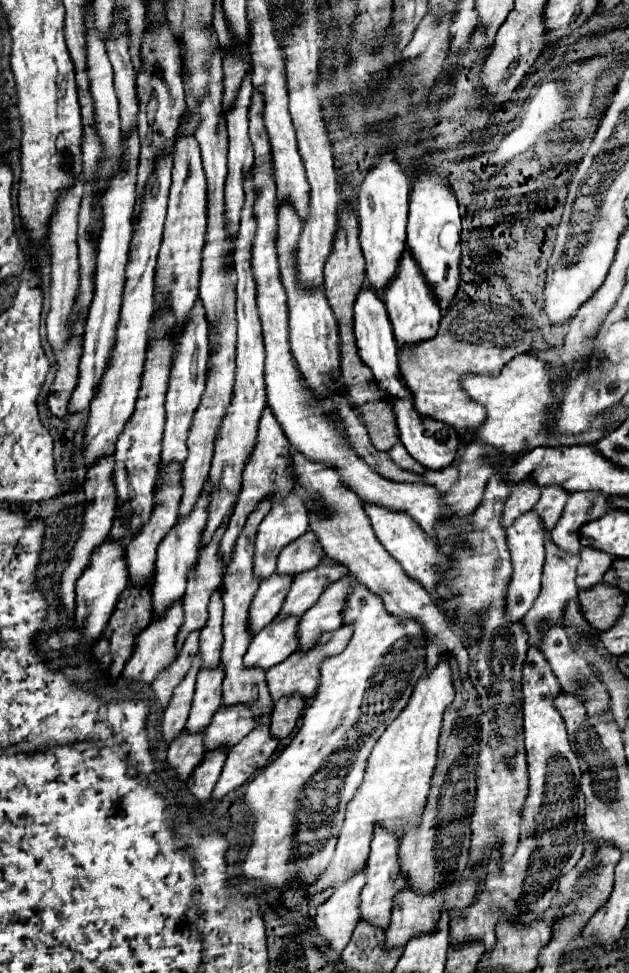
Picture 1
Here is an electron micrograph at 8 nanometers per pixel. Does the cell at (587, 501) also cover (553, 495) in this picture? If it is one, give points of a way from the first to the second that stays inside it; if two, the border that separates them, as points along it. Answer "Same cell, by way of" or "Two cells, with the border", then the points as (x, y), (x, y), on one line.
Two cells, with the border (550, 538), (552, 530), (554, 530), (556, 524), (560, 521), (560, 518), (562, 517), (565, 505), (567, 504), (568, 498), (570, 497), (570, 493)

